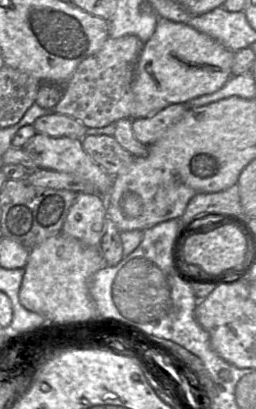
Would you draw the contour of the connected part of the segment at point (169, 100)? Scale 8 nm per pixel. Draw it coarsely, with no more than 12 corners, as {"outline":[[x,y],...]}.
{"outline":[[159,20],[135,70],[131,119],[218,91],[235,53]]}

